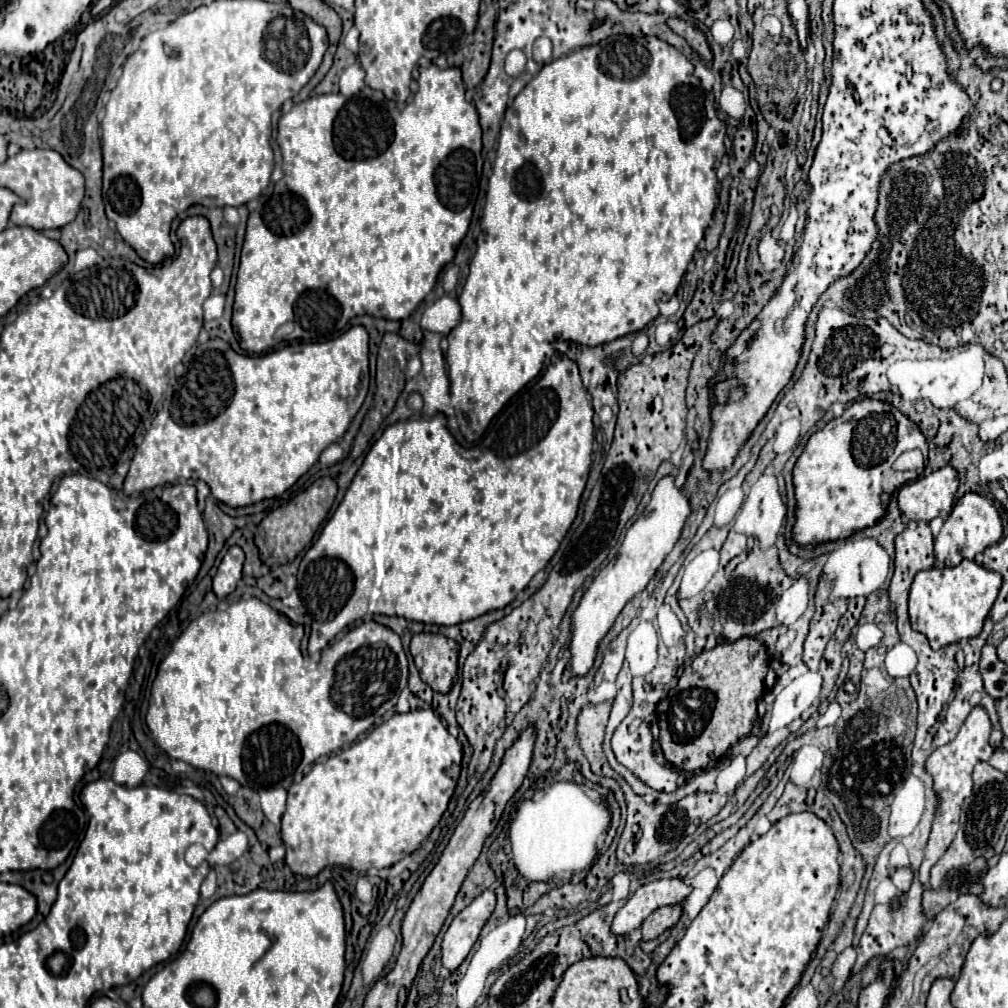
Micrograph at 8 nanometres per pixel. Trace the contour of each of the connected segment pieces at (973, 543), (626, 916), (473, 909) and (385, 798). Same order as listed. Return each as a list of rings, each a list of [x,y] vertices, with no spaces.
[[[968,492],[956,502],[950,516],[944,520],[940,534],[934,538],[936,564],[952,568],[952,566],[958,566],[962,558],[974,560],[978,552],[984,552],[988,546],[996,544],[1000,538],[1002,538],[1002,520],[994,504],[980,494]]]
[[[664,878],[640,886],[628,902],[616,912],[612,922],[612,932],[626,936],[632,930],[640,928],[644,918],[662,906],[676,906],[686,900],[692,892],[692,886],[682,878]]]
[[[486,890],[478,898],[472,900],[450,924],[450,928],[444,934],[442,940],[442,966],[454,972],[464,958],[468,956],[470,948],[474,946],[482,926],[490,918],[492,910],[496,906],[494,892]]]
[[[412,710],[406,714],[394,714],[392,718],[384,720],[380,726],[376,726],[368,736],[364,736],[362,740],[356,740],[354,744],[350,744],[348,748],[332,754],[326,762],[316,762],[314,768],[296,784],[290,786],[288,790],[288,802],[286,802],[286,812],[282,816],[282,842],[286,846],[286,864],[290,866],[290,870],[294,874],[300,876],[316,876],[322,868],[326,866],[346,866],[346,868],[354,868],[358,872],[366,872],[370,868],[388,868],[392,864],[396,864],[398,860],[402,860],[404,856],[412,854],[416,848],[420,848],[420,844],[428,838],[428,834],[432,832],[434,824],[440,822],[442,814],[448,808],[448,802],[454,794],[458,776],[460,776],[460,764],[462,764],[462,746],[460,742],[446,730],[446,726],[440,722],[438,712],[434,710]]]

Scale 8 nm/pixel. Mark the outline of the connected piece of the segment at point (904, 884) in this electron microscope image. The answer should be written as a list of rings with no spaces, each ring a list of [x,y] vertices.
[[[906,866],[906,868],[896,868],[894,872],[892,872],[892,882],[894,882],[894,886],[900,890],[900,892],[906,892],[908,888],[910,888],[910,882],[912,882],[912,868],[910,866]]]

